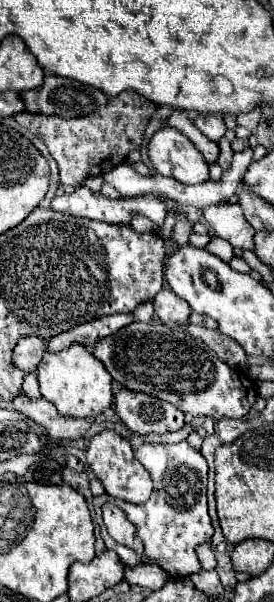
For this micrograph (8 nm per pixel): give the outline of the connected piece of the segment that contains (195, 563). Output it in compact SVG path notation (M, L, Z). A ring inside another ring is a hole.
M186 440L178 444L142 444L136 450L136 460L150 472L154 482L154 492L146 504L130 504L122 500L114 500L110 496L96 496L94 498L94 512L96 522L102 528L100 536L104 538L106 548L114 550L124 566L138 566L142 562L150 562L160 566L170 578L186 578L202 568L196 546L202 542L210 542L214 536L214 528L208 516L208 500L206 500L206 482L208 482L208 464L204 456L194 450ZM116 502L128 516L130 522L136 524L138 536L144 542L144 554L138 556L134 550L118 544L112 536L108 536L102 524L102 504Z

